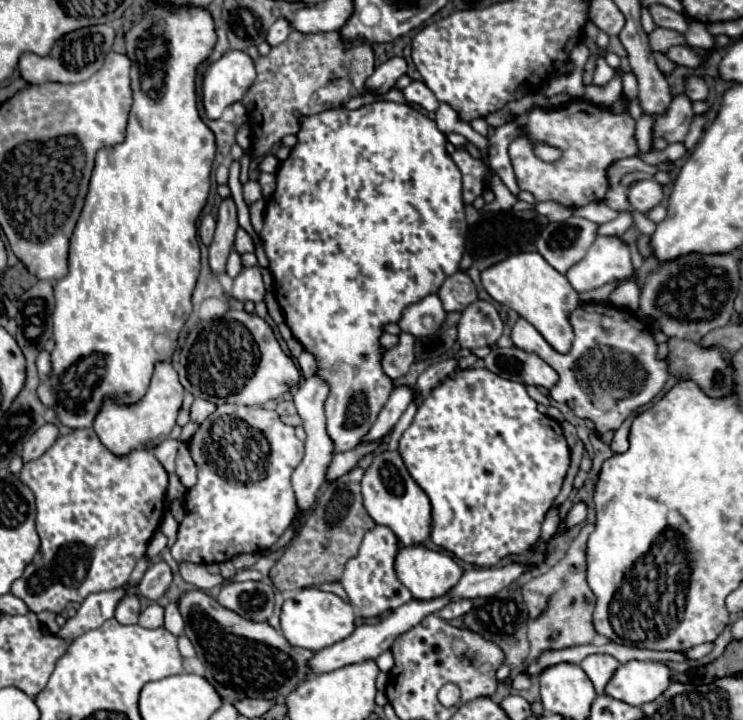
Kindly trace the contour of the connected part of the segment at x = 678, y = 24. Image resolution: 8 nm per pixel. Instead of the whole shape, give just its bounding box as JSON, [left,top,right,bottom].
[648,5,688,35]

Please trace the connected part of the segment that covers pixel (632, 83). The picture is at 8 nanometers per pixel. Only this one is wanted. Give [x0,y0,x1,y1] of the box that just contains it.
[622,73,638,101]

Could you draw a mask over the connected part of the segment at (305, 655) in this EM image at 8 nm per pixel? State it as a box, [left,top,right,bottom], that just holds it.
[178,589,312,701]

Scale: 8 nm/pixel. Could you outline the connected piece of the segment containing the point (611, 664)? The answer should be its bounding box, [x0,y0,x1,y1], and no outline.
[580,655,620,695]

